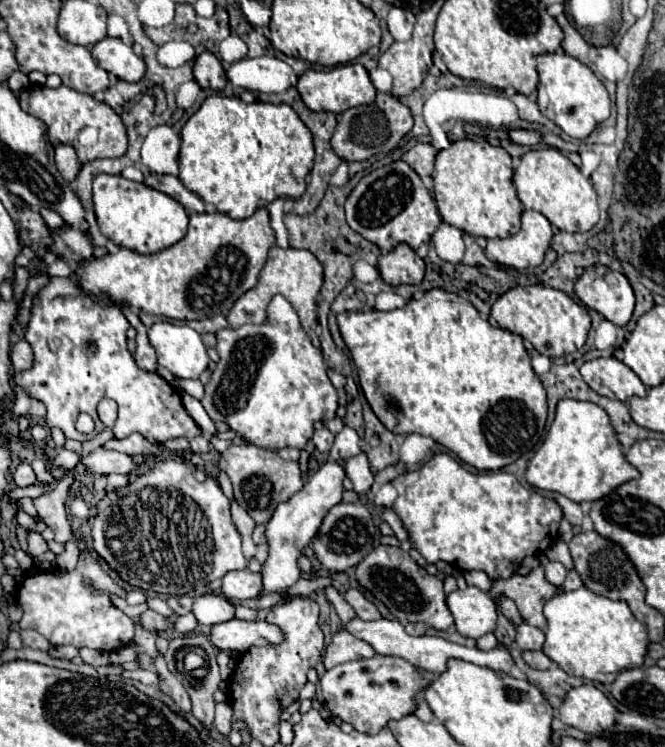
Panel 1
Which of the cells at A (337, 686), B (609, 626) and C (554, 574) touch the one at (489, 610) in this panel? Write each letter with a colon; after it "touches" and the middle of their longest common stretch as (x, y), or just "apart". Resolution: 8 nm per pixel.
A: apart
B: apart
C: apart

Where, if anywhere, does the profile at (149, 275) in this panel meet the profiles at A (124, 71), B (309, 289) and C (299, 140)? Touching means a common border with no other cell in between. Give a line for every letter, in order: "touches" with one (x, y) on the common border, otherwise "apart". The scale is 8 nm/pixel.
A: apart
B: touches (256, 283)
C: touches (239, 218)

